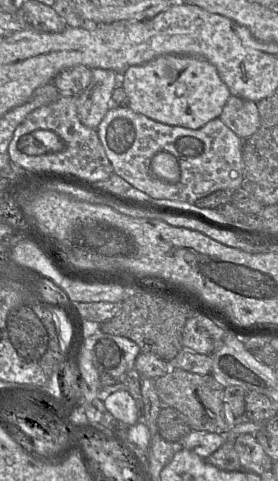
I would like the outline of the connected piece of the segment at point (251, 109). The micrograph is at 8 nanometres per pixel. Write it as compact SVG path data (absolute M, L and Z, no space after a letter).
M230 96L219 118L243 140L261 127L257 103L237 96Z

